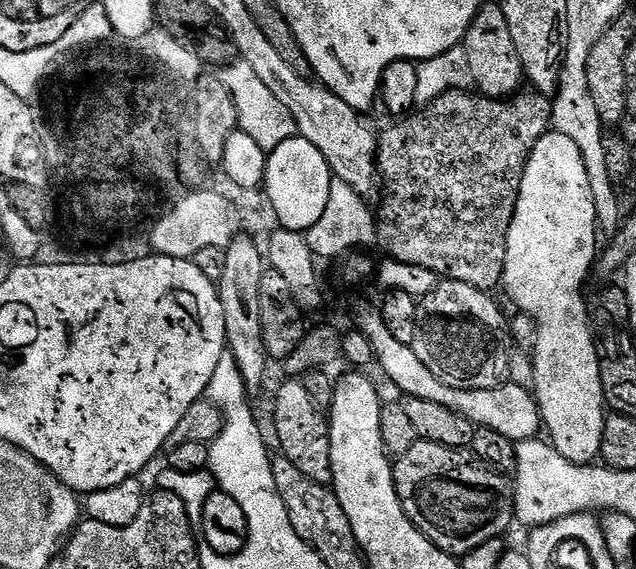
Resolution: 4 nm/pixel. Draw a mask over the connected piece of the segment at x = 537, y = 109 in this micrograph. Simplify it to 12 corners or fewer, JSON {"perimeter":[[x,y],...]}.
{"perimeter":[[452,90],[380,131],[388,257],[486,292],[553,103]]}

